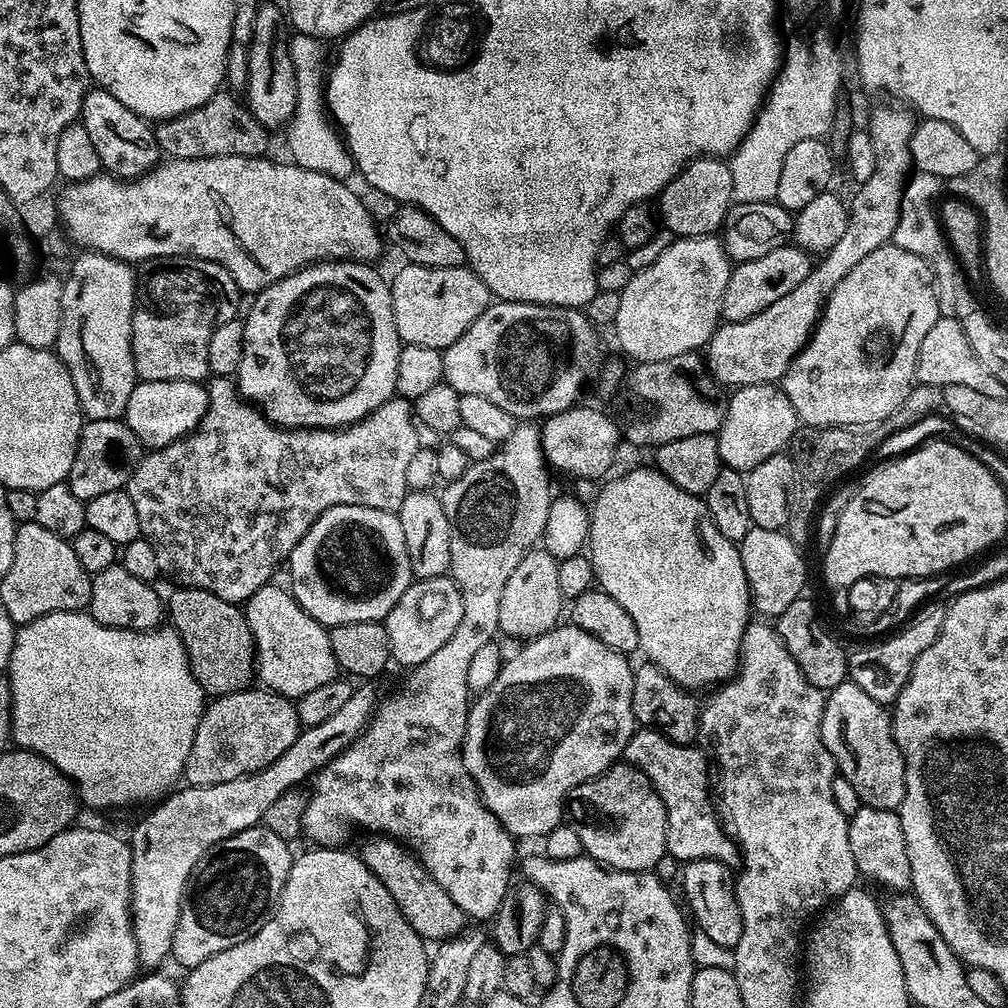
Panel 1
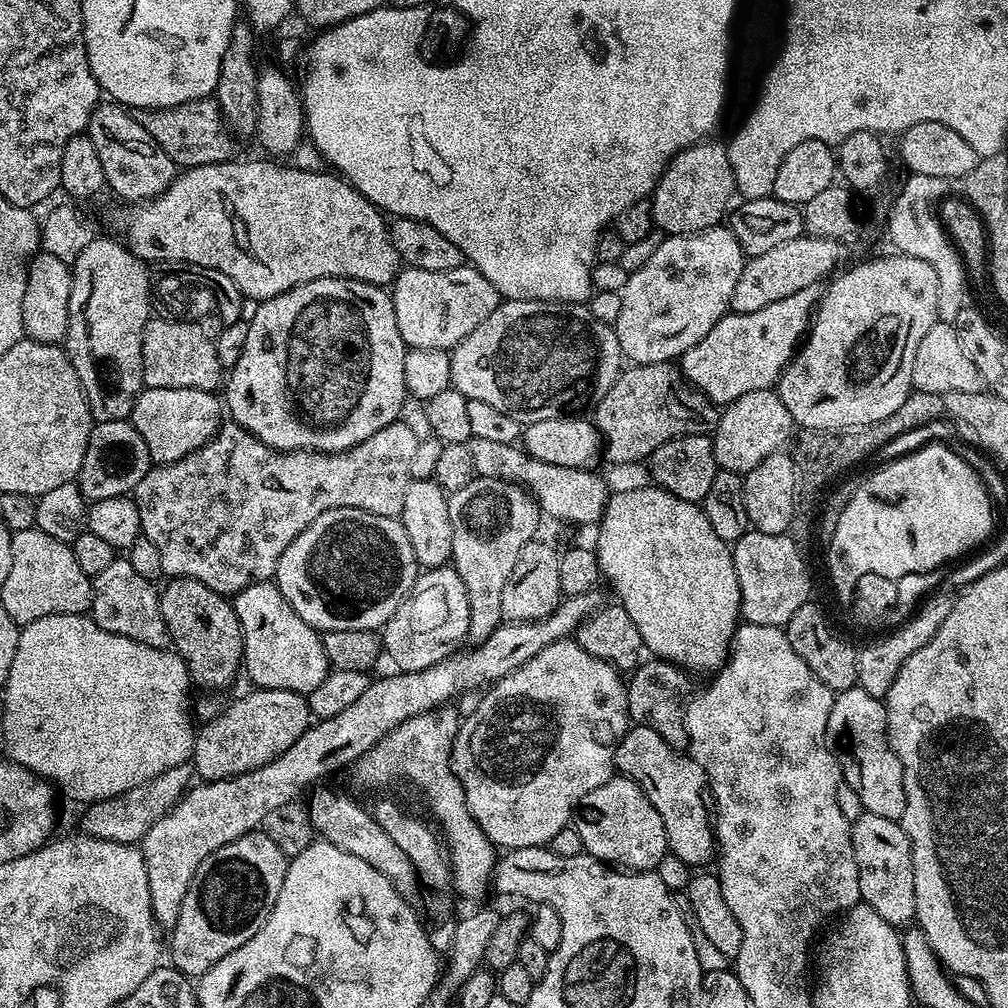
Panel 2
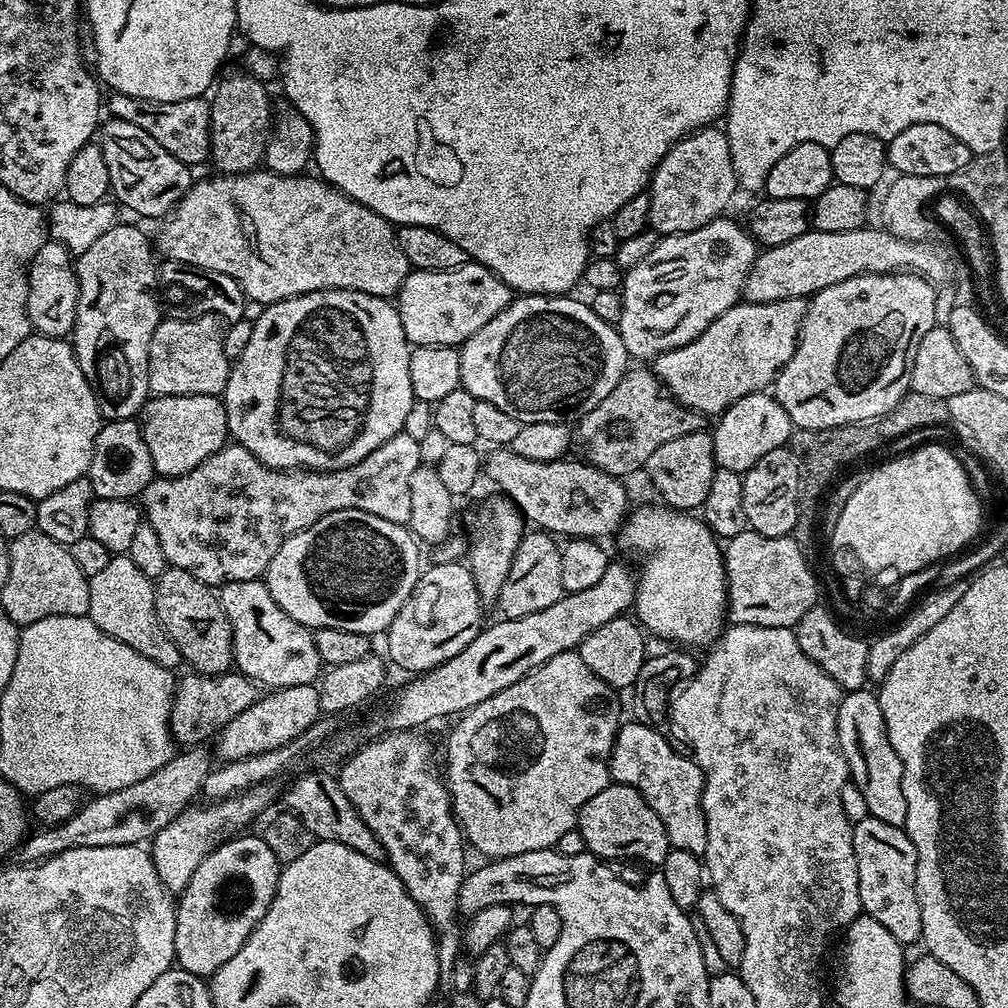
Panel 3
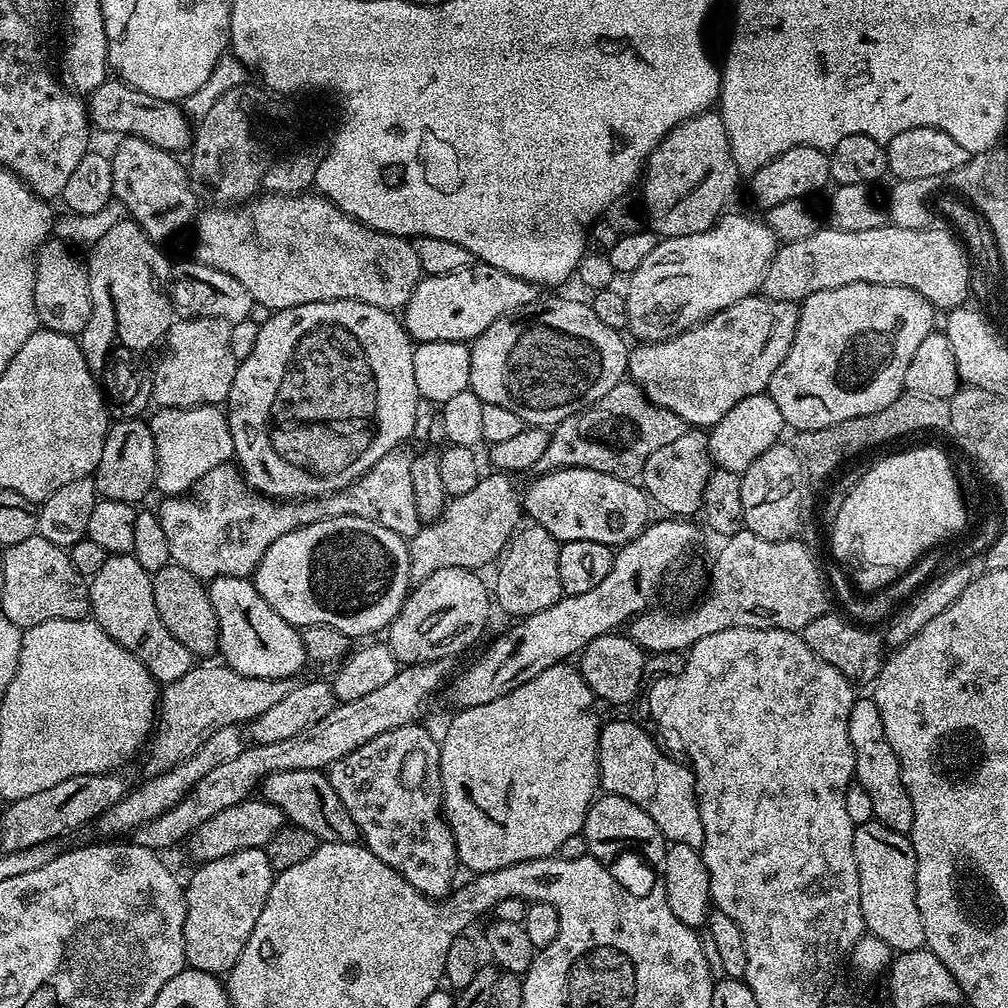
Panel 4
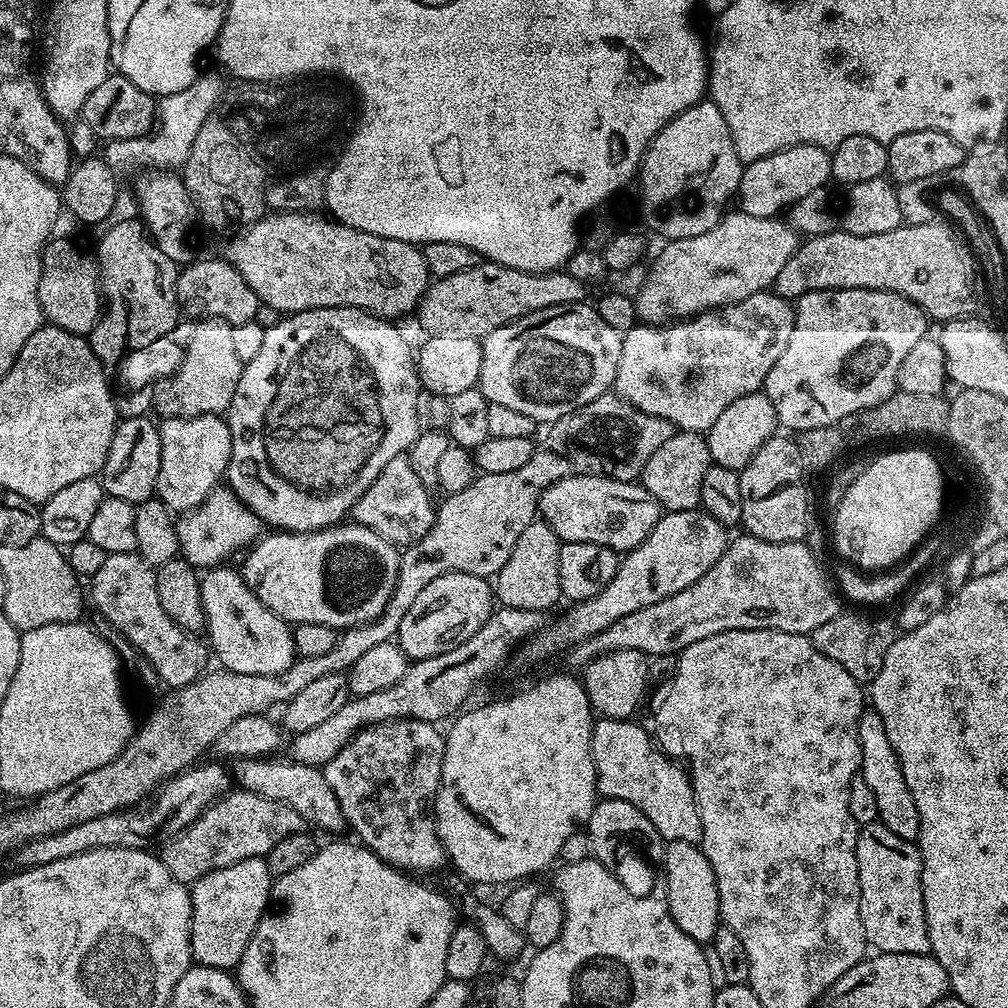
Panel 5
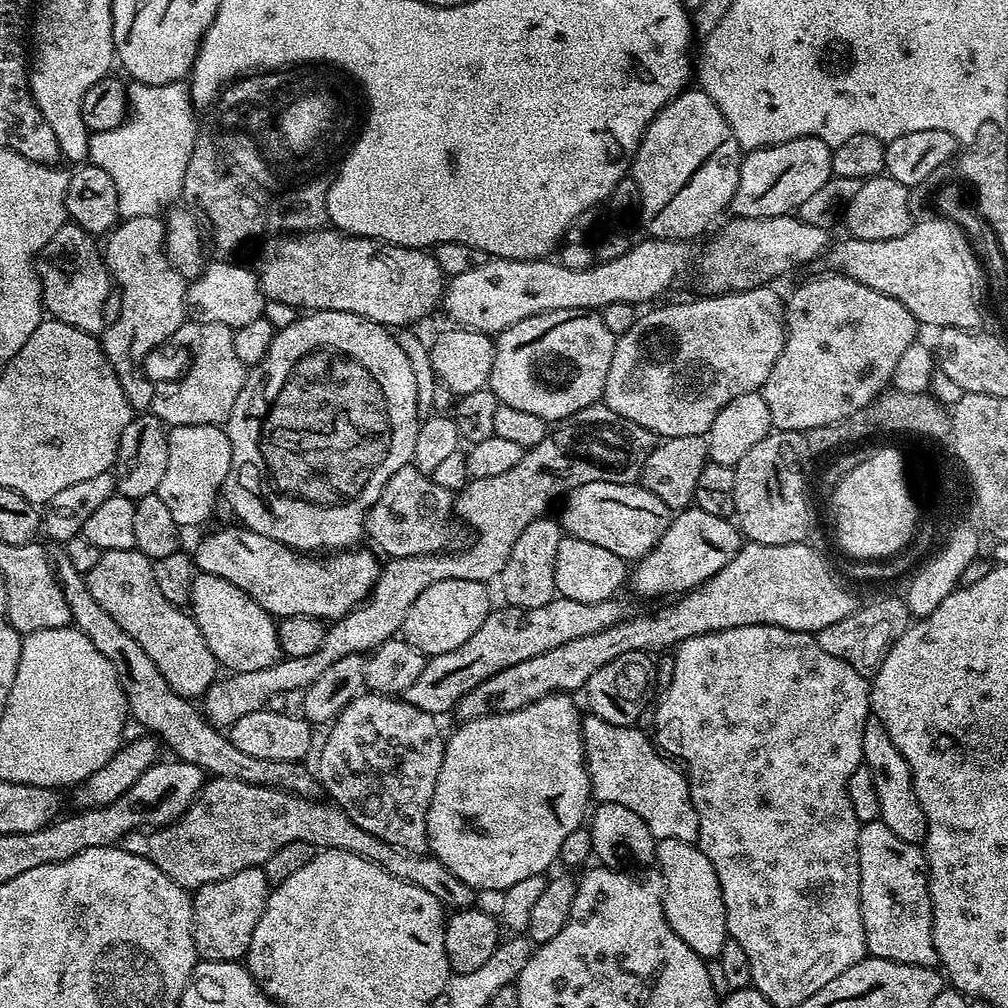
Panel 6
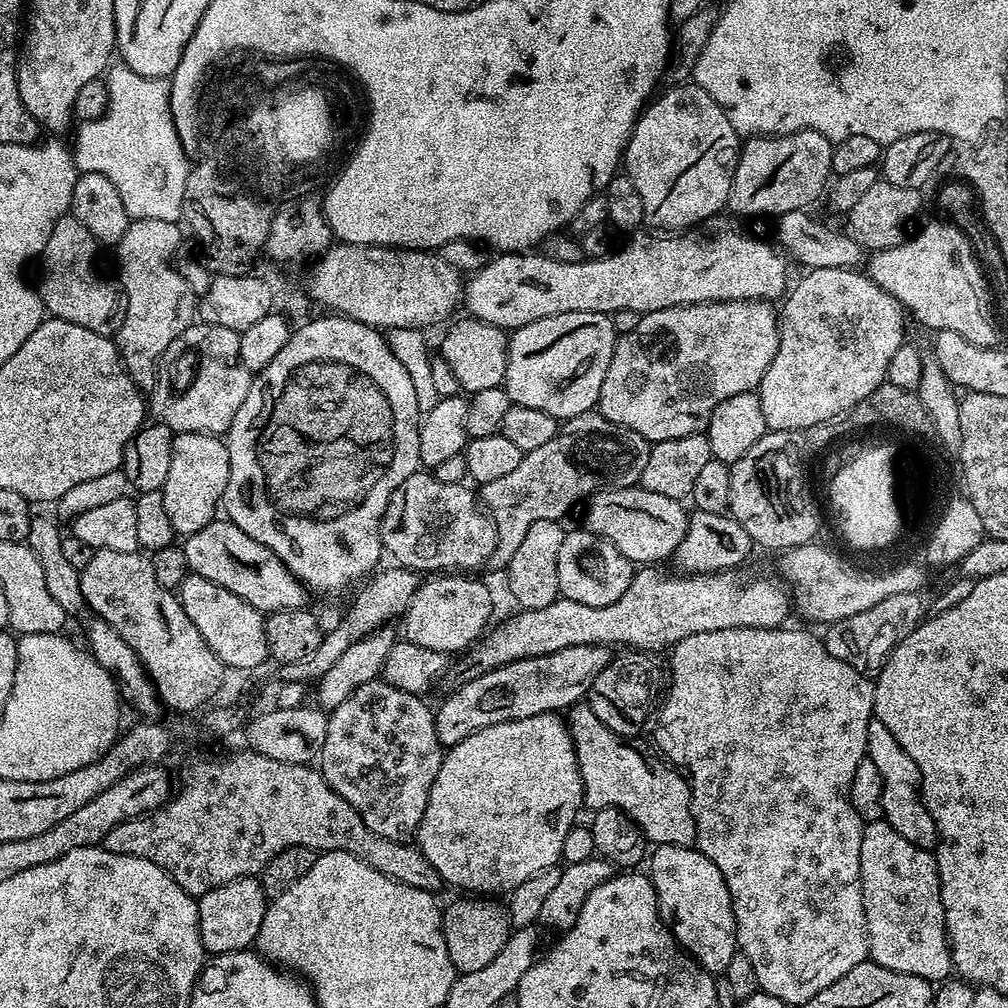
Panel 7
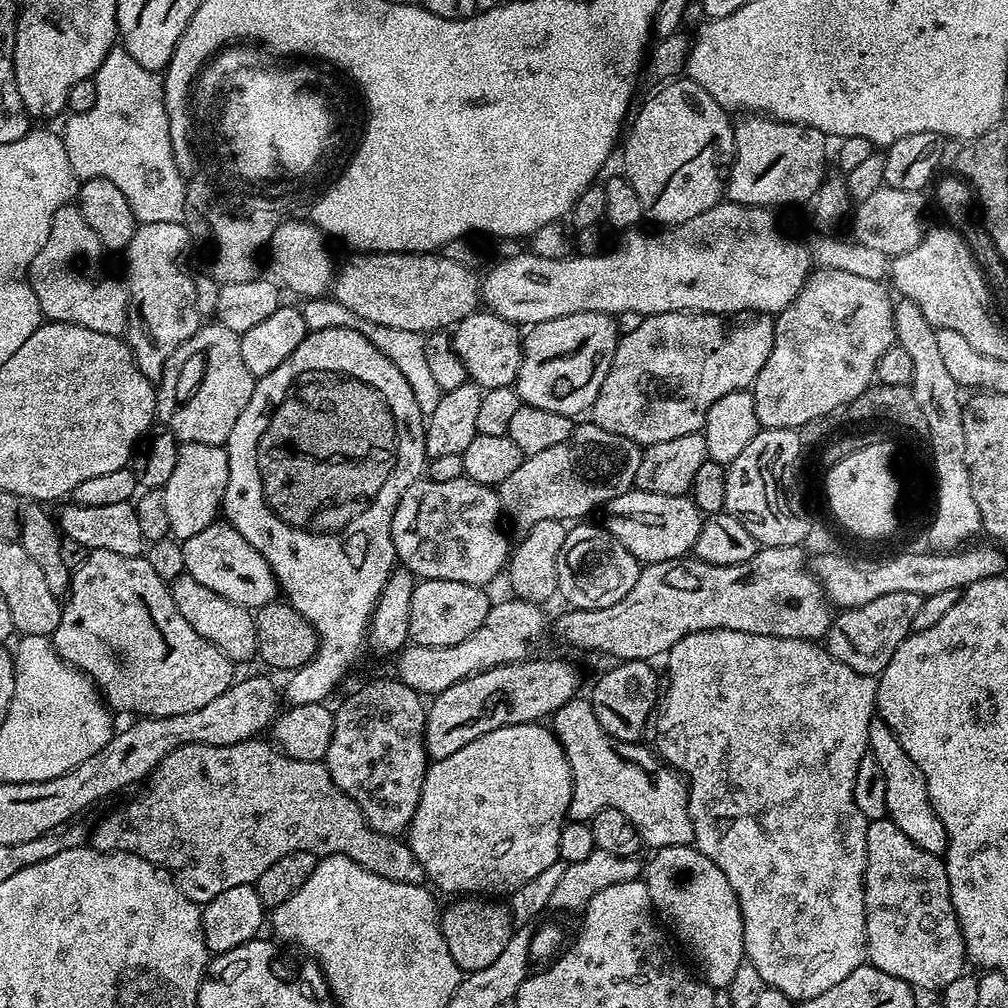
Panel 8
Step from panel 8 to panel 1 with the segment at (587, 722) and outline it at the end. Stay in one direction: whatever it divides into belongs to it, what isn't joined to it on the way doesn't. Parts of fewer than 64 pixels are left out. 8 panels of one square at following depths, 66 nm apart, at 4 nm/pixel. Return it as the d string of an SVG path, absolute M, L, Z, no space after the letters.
M640 728L632 733L630 742L624 748L623 759L644 772L662 798L668 819L666 852L669 857L673 856L679 862L717 860L736 866L741 863L740 850L724 831L723 823L714 811L714 804L710 799L710 780L708 784L709 757L705 756L696 746L674 744L653 728Z

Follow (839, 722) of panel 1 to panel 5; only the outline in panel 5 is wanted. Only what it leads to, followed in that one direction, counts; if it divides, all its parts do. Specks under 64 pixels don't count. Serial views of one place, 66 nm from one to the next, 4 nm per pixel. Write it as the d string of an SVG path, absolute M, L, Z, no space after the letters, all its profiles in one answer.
M865 710L860 715L856 729L860 739L859 775L863 776L874 793L874 799L878 801L879 823L884 824L886 830L894 830L898 838L915 841L920 835L918 806L914 806L910 786L906 786L906 778L902 778L902 766L898 762L898 754L894 754L894 746L890 746L890 738L886 738L886 722L878 718L875 710Z

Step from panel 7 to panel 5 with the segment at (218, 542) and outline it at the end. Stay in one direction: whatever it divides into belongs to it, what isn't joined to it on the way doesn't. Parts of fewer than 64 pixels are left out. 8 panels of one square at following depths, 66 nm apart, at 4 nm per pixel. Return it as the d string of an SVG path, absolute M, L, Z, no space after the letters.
M355 522L333 524L317 532L276 530L261 535L243 560L244 580L274 614L292 626L314 622L337 630L378 618L394 594L400 569L397 545Z

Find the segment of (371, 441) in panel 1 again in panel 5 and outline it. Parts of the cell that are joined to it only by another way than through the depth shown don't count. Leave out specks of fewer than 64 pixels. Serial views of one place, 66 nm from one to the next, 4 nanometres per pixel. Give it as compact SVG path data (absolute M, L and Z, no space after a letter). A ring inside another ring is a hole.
M407 455L392 458L386 464L386 470L382 470L382 474L378 474L376 481L362 494L362 498L354 502L350 516L355 523L382 534L382 538L394 545L417 544L436 518L437 505L434 500L432 504L432 496L428 492L431 492L429 485L414 474L414 466L410 466ZM218 486L198 507L183 513L176 520L176 529L180 543L180 556L197 570L223 565L231 561L228 560L231 556L239 557L262 535L258 514L254 514L254 510L247 508L227 486Z

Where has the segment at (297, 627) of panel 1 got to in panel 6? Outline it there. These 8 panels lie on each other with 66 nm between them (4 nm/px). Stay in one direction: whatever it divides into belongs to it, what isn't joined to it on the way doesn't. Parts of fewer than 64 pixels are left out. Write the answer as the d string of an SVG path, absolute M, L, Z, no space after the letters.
M197 571L194 582L190 586L188 604L190 615L196 621L198 630L202 630L202 638L206 638L206 646L210 646L217 665L224 667L225 664L228 667L225 669L229 673L262 670L281 659L282 653L276 629L277 621L262 606L258 606L258 602L254 602L254 598L246 594L246 590L238 590L234 582L226 582L226 578L221 576Z

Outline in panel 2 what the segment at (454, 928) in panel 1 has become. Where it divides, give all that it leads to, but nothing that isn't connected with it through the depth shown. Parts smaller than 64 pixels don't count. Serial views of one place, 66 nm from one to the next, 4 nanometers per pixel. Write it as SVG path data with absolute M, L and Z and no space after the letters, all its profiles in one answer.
M328 786L313 787L306 800L313 833L319 839L338 846L338 850L346 850L346 854L354 854L354 858L362 858L362 862L374 866L378 874L390 878L390 886L394 886L394 890L398 890L398 894L402 894L405 900L415 901L418 879L410 858L402 852L393 838L382 830L382 826L368 808L364 809L358 801L351 800L342 792L324 787Z

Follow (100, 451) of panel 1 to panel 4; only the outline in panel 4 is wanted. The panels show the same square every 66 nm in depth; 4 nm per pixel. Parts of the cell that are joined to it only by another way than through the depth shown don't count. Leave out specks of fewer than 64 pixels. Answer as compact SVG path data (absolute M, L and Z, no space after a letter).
M147 419L117 420L109 427L106 442L102 442L102 458L98 458L94 479L96 491L103 499L133 506L139 505L139 500L148 491L153 491L156 483L156 451Z

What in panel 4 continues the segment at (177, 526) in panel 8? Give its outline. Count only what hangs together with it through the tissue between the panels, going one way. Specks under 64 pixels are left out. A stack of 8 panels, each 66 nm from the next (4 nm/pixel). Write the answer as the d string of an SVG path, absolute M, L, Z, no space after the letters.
M215 404L193 408L156 408L150 427L156 451L155 491L160 494L187 494L214 466L229 463L234 456L234 442L223 407Z

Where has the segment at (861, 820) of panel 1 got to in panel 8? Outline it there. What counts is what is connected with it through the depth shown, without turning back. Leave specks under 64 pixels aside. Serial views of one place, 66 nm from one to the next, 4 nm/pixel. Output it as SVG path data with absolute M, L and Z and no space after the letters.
M887 818L871 821L866 830L864 913L866 914L866 942L868 943L866 960L873 968L882 970L886 974L894 974L894 978L902 978L902 982L906 982L913 990L919 990L921 993L923 993L922 991L932 992L932 994L939 994L946 986L950 986L950 982L954 982L954 978L965 975L966 968L964 968L964 964L966 965L966 957L964 955L964 939L962 938L960 923L954 914L954 906L950 902L950 882L948 881L943 859L930 854L926 850L922 850L918 846L914 846L914 842L910 842L910 838L906 838L906 834L902 834L902 830L898 830L898 826L894 826L894 822Z

